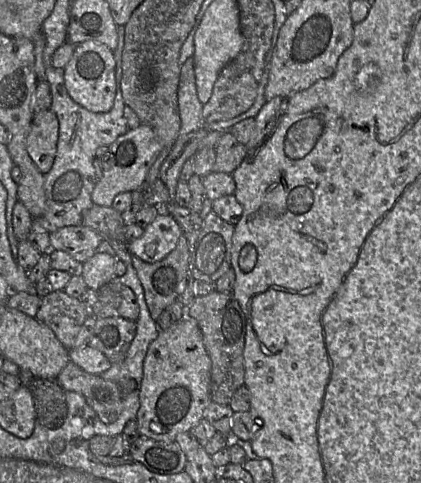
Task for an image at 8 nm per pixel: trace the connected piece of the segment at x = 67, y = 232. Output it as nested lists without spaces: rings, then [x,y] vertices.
[[[84,225],[67,226],[49,235],[51,248],[64,251],[78,262],[85,263],[96,252],[103,239]]]

